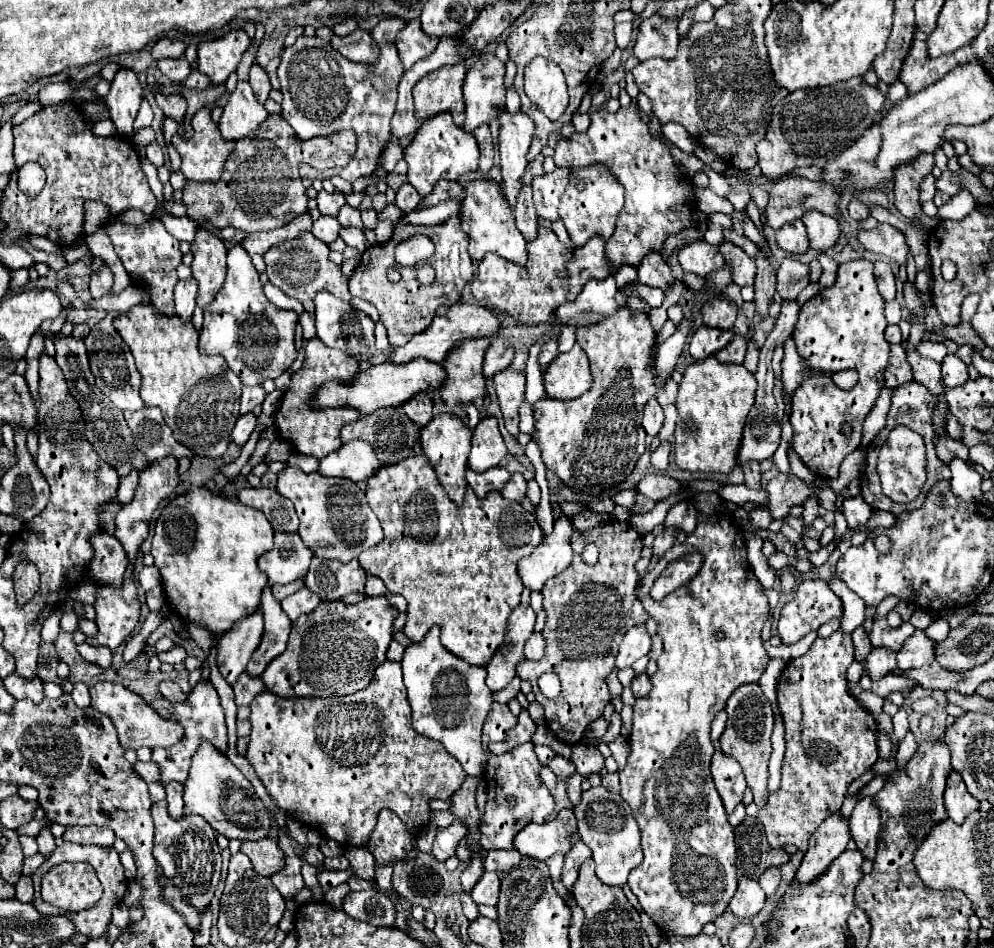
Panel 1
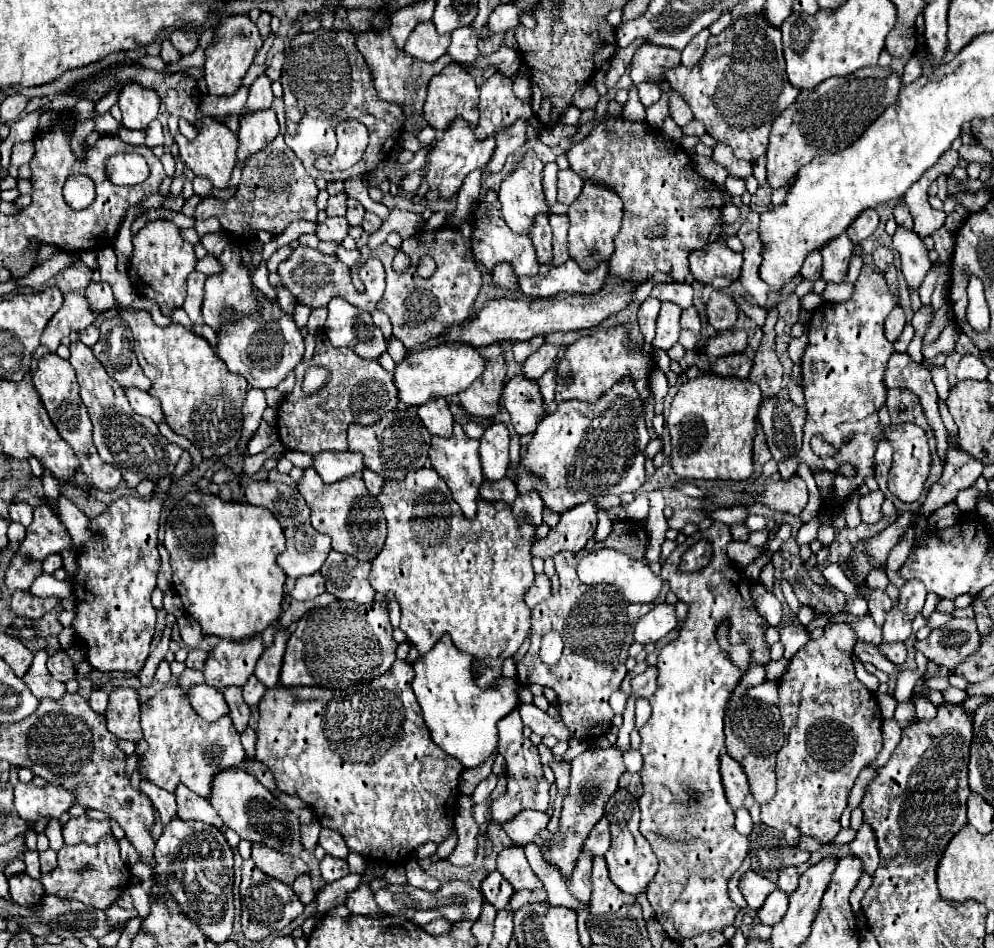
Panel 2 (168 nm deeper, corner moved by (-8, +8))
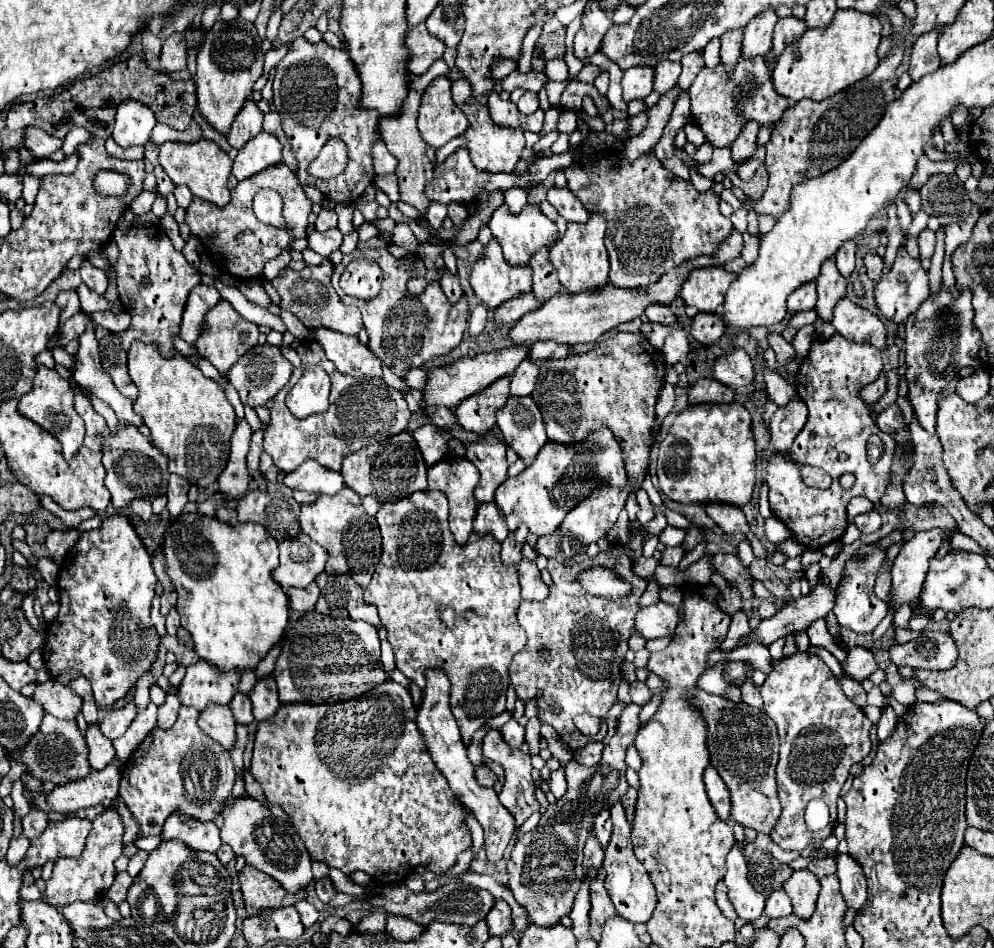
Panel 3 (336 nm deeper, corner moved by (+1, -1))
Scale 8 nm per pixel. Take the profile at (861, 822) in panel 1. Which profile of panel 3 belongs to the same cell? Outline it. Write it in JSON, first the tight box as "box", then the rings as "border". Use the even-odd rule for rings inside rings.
{"box":[837,854,867,910],"border":[[[837,854],[837,878],[841,882],[845,902],[859,910],[867,900],[867,884],[861,864],[849,854]]]}

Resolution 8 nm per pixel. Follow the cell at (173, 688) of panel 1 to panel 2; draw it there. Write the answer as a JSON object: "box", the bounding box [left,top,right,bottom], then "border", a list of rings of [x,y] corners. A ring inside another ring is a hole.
{"box":[188,685,230,721],"border":[[[196,685],[190,689],[188,699],[190,699],[192,707],[196,709],[196,713],[202,715],[202,719],[206,719],[206,721],[216,721],[218,717],[230,713],[222,691],[214,689],[214,687]]]}

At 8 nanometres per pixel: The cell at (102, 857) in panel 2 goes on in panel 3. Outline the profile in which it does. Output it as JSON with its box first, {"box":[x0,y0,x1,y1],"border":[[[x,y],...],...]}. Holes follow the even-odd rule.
{"box":[45,808,123,908],"border":[[[107,808],[107,812],[103,812],[93,820],[93,830],[87,836],[83,854],[79,858],[59,858],[55,862],[53,874],[45,886],[45,900],[55,908],[63,908],[77,900],[87,902],[101,898],[115,880],[113,862],[121,856],[121,850],[123,850],[123,824],[119,814],[113,808]]]}

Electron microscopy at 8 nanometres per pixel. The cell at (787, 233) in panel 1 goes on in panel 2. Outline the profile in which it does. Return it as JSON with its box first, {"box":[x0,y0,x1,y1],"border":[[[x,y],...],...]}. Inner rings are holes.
{"box":[800,251,822,281],"border":[[[814,251],[806,257],[800,275],[806,281],[818,281],[822,277],[822,255],[820,255],[820,251]]]}

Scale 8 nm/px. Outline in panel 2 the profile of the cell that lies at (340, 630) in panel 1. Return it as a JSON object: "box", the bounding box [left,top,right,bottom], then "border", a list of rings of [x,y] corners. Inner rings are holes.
{"box":[280,601,396,689],"border":[[[334,601],[328,607],[310,609],[298,621],[298,629],[288,639],[280,683],[284,687],[308,685],[308,687],[324,687],[324,689],[348,689],[358,683],[366,683],[384,675],[392,667],[394,659],[396,659],[396,643],[392,639],[392,625],[388,619],[386,603],[374,601],[370,605],[360,605],[354,601]]]}

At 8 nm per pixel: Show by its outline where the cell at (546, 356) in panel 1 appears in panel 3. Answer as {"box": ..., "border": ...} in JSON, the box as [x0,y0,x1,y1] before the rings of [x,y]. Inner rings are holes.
{"box":[511,360,539,396],"border":[[[523,360],[511,376],[511,394],[513,396],[527,396],[533,392],[533,386],[539,376],[539,366],[531,360]]]}

